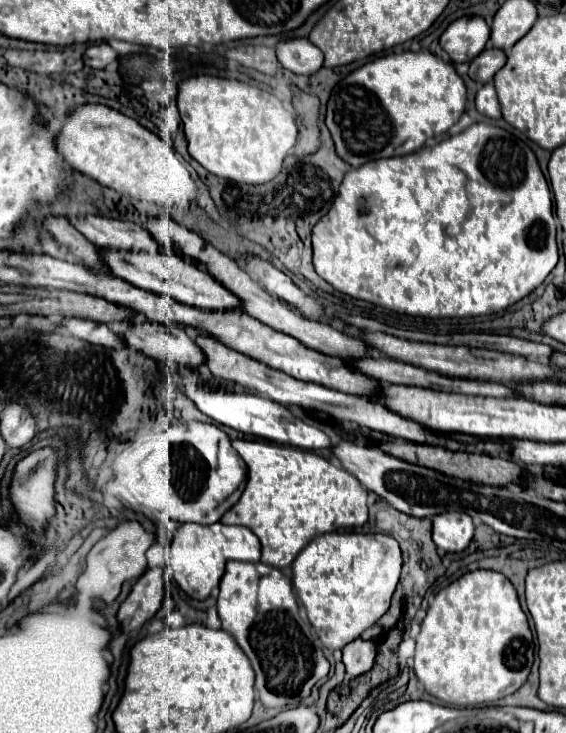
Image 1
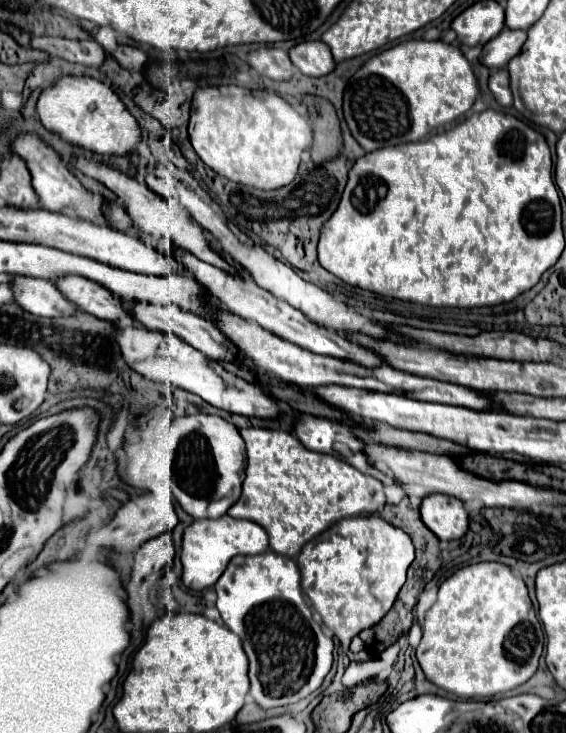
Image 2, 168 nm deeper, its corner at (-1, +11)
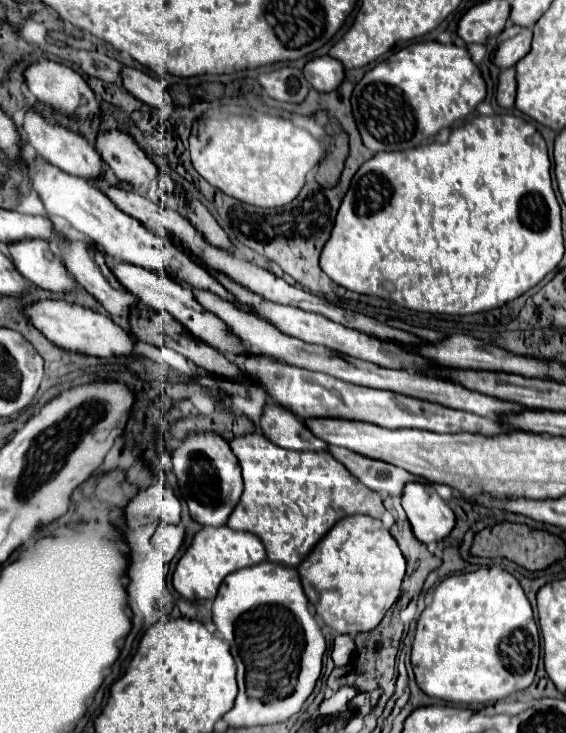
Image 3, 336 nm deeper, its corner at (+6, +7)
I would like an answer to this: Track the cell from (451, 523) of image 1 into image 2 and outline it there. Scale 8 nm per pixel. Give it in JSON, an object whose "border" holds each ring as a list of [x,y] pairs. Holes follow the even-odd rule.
{"border":[[[445,494],[425,496],[421,500],[419,514],[423,524],[439,540],[457,540],[469,530],[469,520],[463,502],[453,496]]]}

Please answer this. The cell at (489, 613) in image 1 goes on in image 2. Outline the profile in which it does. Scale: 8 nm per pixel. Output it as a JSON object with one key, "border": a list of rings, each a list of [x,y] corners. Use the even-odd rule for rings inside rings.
{"border":[[[481,562],[457,570],[439,586],[437,602],[427,610],[417,660],[429,682],[460,699],[488,701],[527,682],[539,666],[543,652],[543,626],[531,604],[527,586],[519,574],[499,562]]]}

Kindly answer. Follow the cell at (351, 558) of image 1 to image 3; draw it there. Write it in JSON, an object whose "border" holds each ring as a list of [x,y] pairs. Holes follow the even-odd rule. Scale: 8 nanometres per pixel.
{"border":[[[346,516],[296,566],[304,594],[336,634],[370,632],[400,596],[406,560],[384,524],[370,516]]]}

